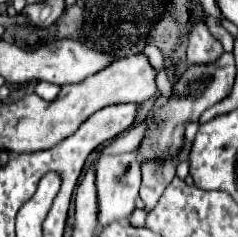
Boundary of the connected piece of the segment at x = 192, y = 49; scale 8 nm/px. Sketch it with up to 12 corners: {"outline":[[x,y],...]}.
{"outline":[[204,20],[190,32],[188,64],[214,64],[222,46]]}

